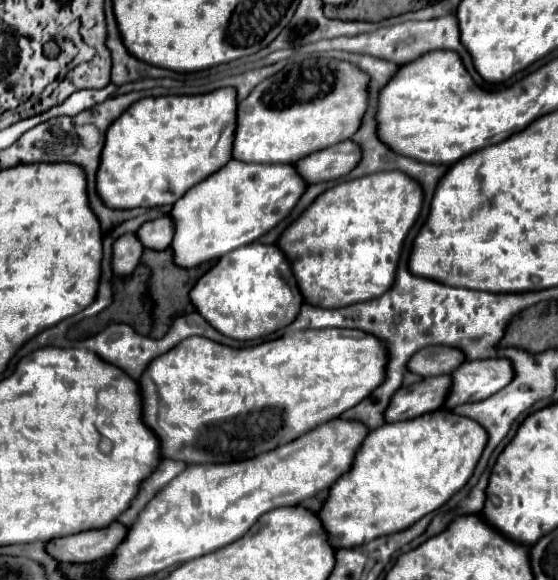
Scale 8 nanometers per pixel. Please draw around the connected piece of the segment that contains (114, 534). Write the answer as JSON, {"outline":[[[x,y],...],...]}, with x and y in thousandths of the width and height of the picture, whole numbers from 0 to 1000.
{"outline":[[[204,898],[186,912],[165,912],[118,922],[115,929],[93,929],[82,940],[82,950],[108,971],[165,971],[201,957],[226,919],[229,909]]]}

